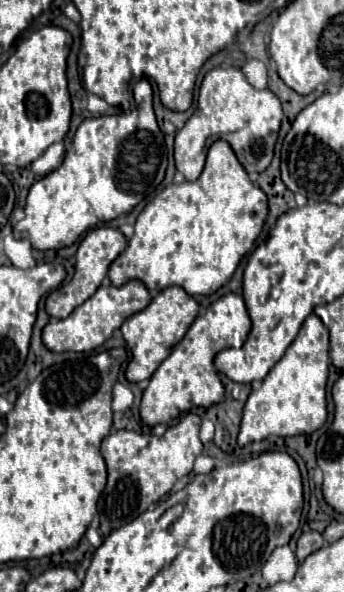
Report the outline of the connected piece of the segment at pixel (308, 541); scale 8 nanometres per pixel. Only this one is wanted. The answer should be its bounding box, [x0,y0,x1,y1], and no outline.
[296,531,324,561]

